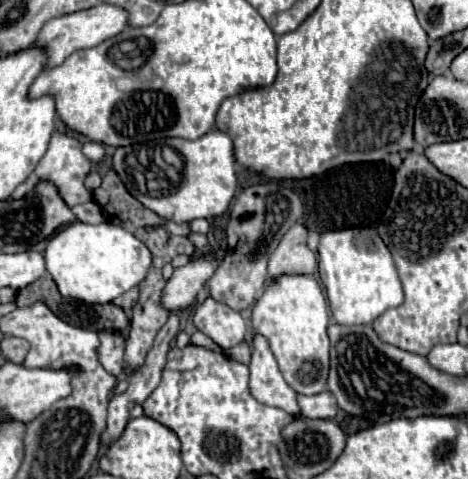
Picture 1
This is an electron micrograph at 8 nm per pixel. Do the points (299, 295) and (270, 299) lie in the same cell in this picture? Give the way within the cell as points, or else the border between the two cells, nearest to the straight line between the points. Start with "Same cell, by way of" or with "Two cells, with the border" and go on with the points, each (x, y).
Same cell, by way of (284, 296)

